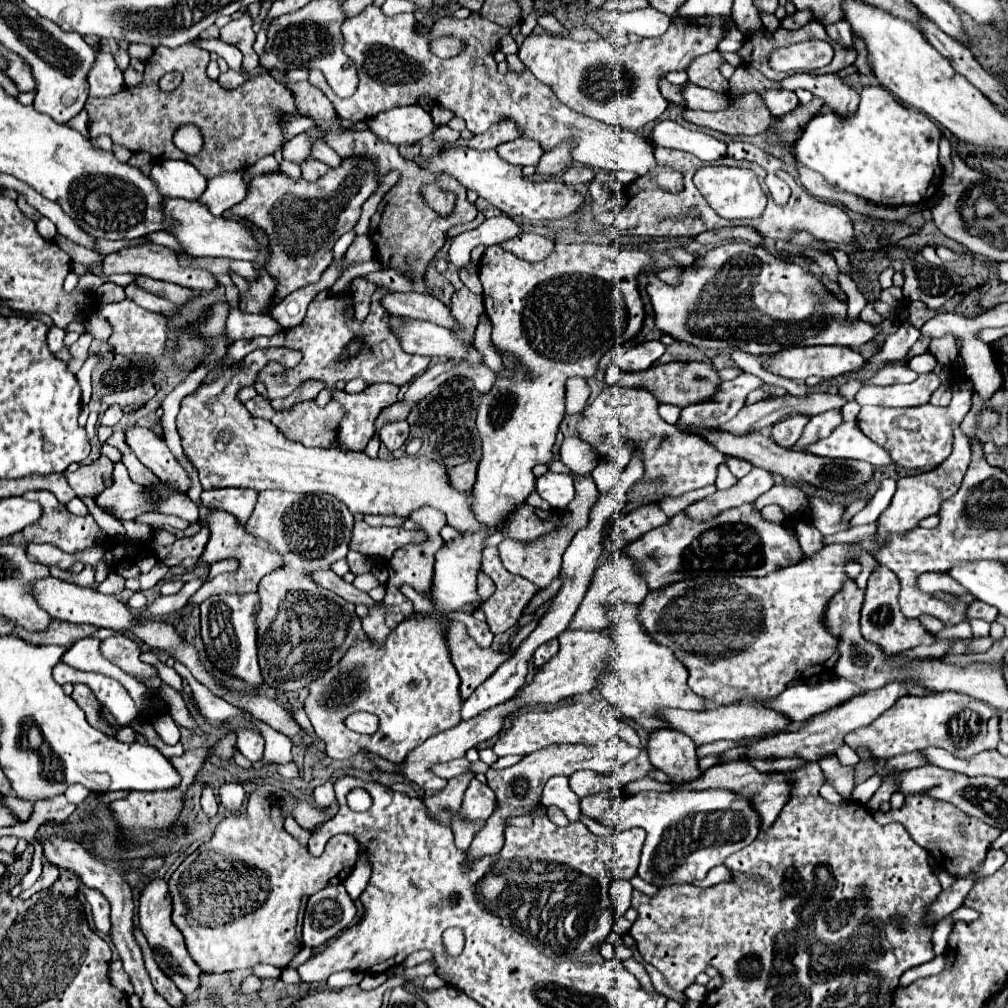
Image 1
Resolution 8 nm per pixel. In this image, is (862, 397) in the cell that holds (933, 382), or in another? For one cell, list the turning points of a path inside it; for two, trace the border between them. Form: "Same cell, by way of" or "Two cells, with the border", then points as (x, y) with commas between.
Same cell, by way of (899, 396)

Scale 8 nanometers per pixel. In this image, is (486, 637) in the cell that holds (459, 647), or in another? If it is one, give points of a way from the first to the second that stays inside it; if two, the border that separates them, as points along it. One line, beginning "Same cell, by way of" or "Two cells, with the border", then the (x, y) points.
Two cells, with the border (453, 619), (461, 621), (462, 623), (466, 624), (468, 633), (474, 638), (474, 641), (476, 641), (476, 643), (478, 643), (480, 647), (490, 647)

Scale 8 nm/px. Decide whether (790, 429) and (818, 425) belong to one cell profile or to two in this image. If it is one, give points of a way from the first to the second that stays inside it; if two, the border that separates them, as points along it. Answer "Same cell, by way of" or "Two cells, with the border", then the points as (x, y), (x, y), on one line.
Two cells, with the border (793, 449), (794, 445), (800, 440), (800, 437), (802, 436), (804, 427), (806, 426), (806, 423), (809, 421), (809, 416)

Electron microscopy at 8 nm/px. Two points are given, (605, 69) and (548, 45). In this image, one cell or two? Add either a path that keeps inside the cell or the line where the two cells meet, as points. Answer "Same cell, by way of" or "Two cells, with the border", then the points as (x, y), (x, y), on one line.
Same cell, by way of (576, 49)

